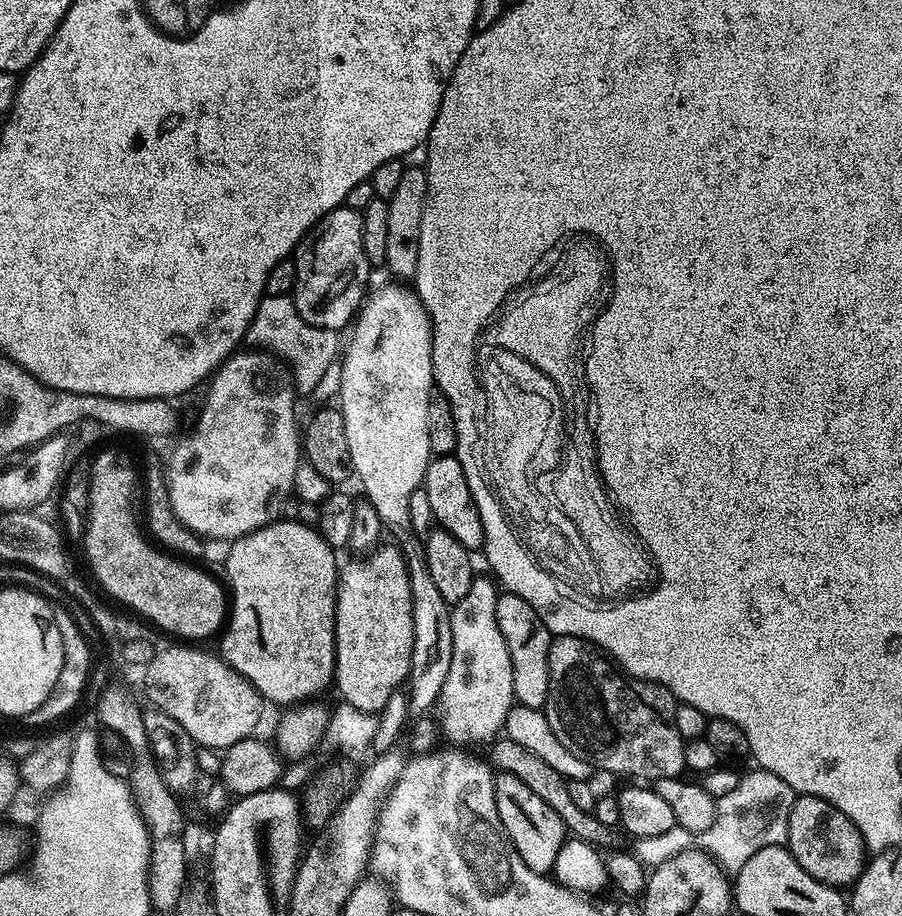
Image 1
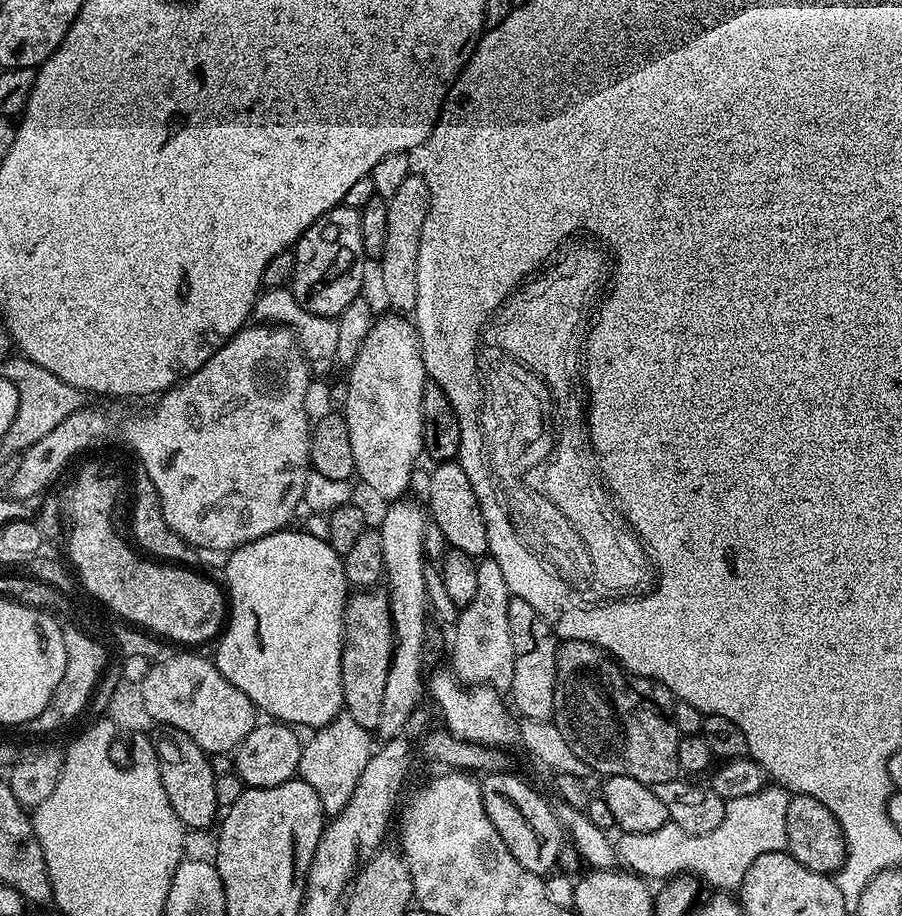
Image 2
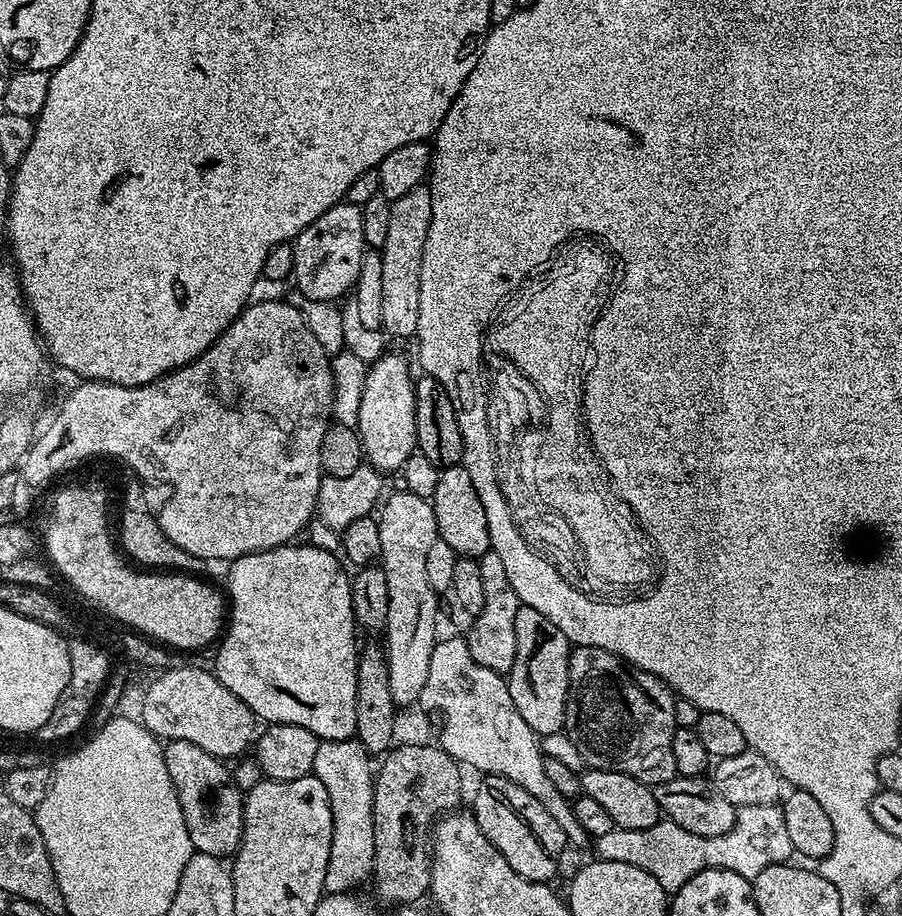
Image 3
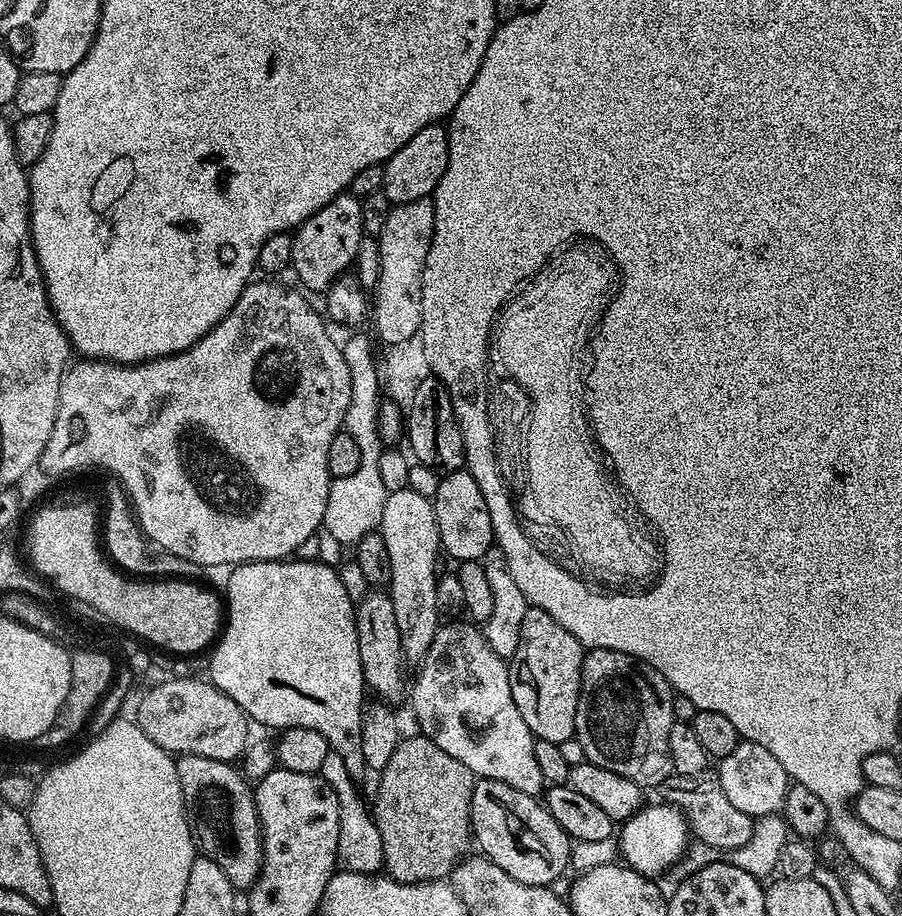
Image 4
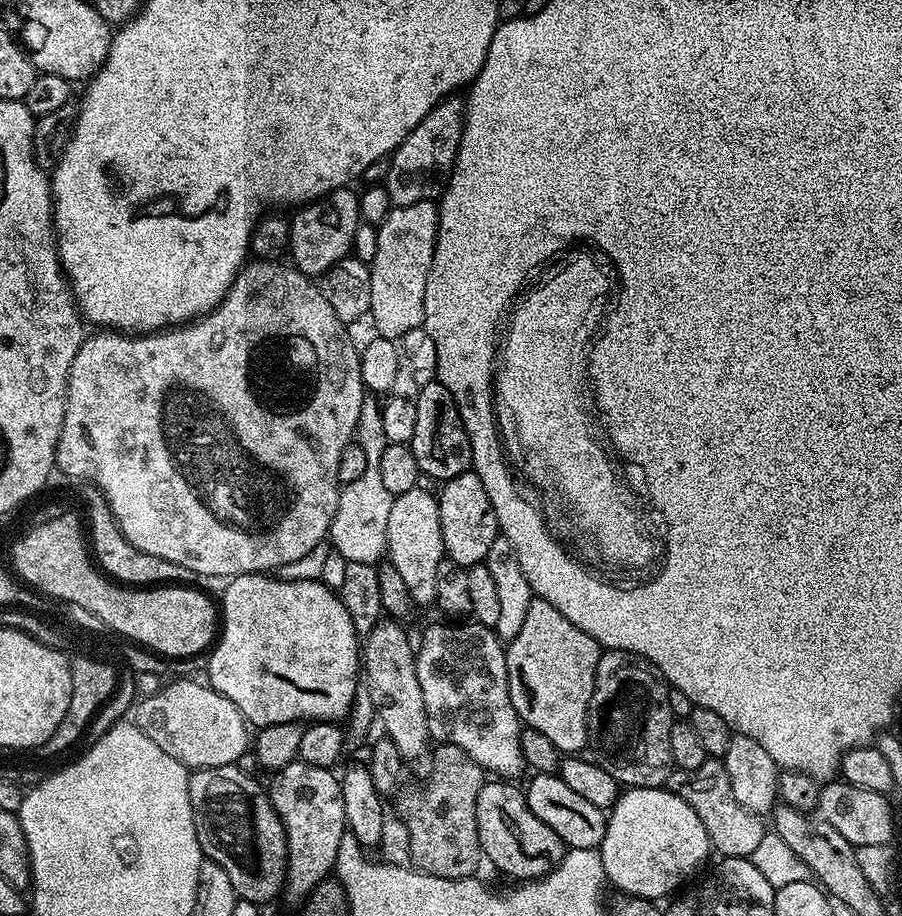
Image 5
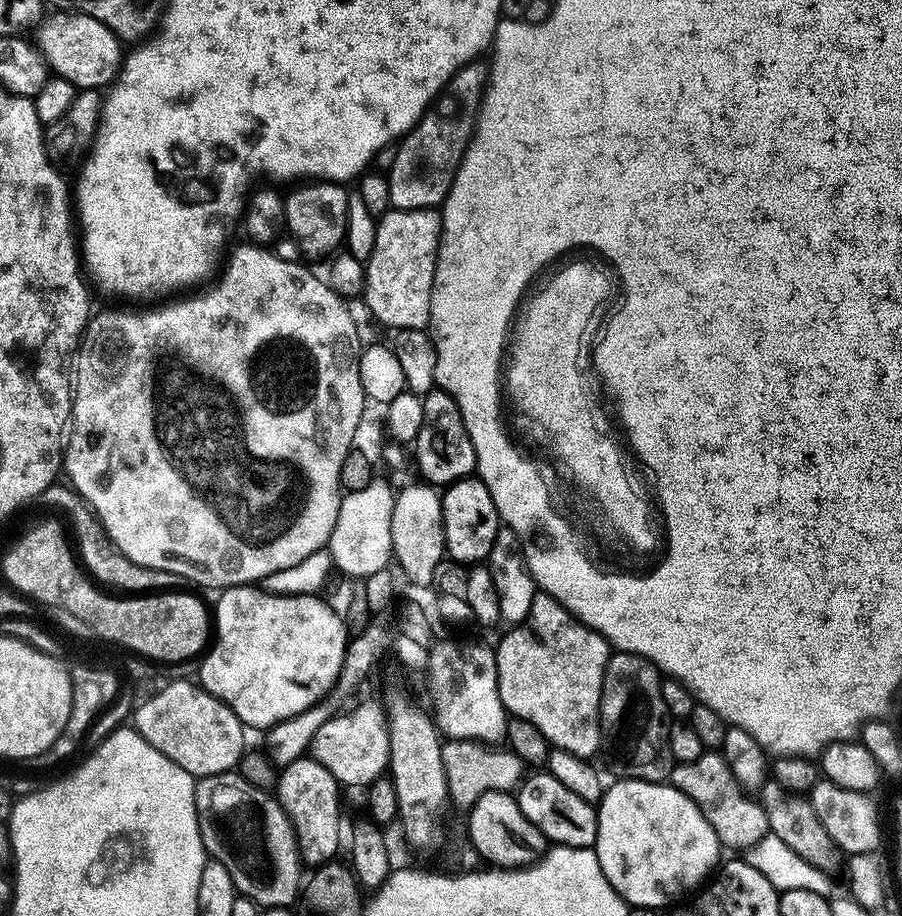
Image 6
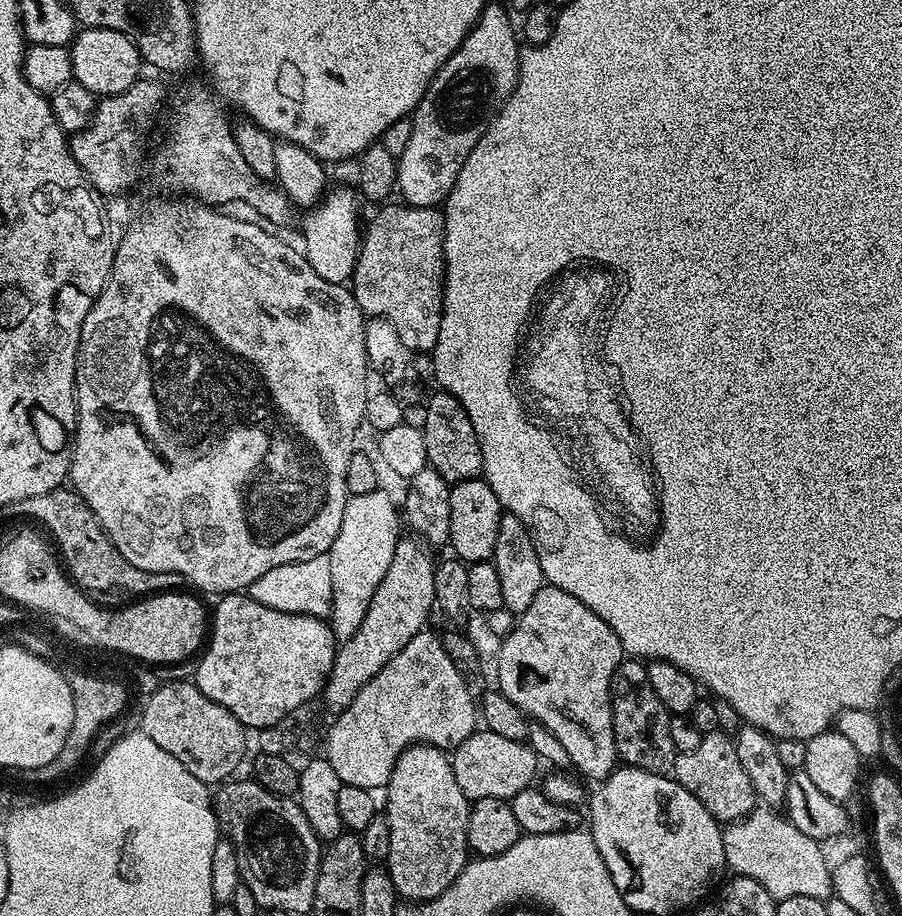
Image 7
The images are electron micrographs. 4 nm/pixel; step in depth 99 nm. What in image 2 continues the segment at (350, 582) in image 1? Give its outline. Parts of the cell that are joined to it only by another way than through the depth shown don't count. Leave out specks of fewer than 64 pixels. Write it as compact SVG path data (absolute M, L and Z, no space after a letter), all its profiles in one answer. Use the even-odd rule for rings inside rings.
M356 590L344 610L342 686L346 714L366 731L375 733L382 722L382 694L392 661L392 606L387 591Z

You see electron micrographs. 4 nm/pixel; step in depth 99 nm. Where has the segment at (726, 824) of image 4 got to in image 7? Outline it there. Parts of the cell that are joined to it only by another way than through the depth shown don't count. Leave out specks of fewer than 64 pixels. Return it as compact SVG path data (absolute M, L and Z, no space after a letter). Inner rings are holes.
M724 730L706 732L695 750L679 753L672 763L671 775L709 811L717 822L735 822L750 815L758 797L742 762L738 762L736 746Z

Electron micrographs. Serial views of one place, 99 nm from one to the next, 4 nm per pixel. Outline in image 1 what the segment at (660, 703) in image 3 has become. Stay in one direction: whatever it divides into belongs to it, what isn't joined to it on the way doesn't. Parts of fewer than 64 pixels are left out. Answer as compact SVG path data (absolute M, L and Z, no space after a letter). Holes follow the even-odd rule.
M558 636L550 646L550 690L543 711L550 728L566 750L592 764L593 769L613 772L616 776L637 776L640 782L655 782L662 778L677 778L685 771L686 741L674 726L678 703L670 690L649 680L639 680L621 670L608 653L589 640L573 636Z

